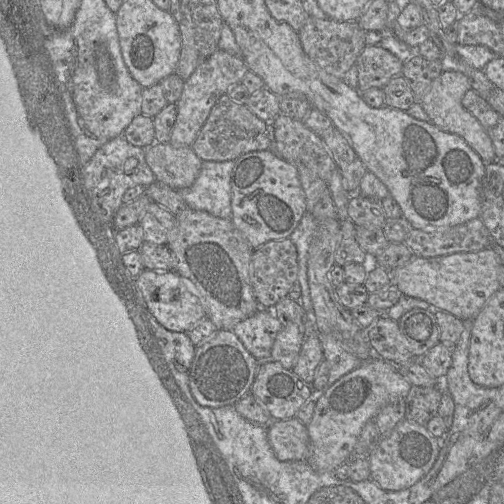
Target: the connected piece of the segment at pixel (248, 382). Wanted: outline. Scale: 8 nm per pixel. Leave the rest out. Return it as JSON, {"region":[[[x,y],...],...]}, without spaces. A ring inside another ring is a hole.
{"region":[[[219,329],[207,343],[196,347],[189,371],[190,390],[202,406],[234,406],[250,393],[259,363],[232,330]]]}

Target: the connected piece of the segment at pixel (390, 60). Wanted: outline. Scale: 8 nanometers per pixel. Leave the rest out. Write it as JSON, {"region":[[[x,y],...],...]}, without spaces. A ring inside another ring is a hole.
{"region":[[[366,45],[356,61],[358,91],[383,89],[395,76],[402,74],[403,62],[379,45]]]}

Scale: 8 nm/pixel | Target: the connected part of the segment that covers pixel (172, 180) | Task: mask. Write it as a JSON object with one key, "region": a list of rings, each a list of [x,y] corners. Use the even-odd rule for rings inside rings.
{"region":[[[155,142],[145,149],[145,159],[156,182],[175,190],[190,187],[196,180],[202,160],[191,146],[175,147],[170,142]]]}

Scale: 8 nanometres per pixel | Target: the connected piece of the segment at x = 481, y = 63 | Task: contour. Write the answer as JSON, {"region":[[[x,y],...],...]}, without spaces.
{"region":[[[457,44],[455,48],[457,56],[441,56],[440,63],[443,71],[459,71],[467,76],[474,69],[483,70],[486,64],[496,57],[485,46]]]}

